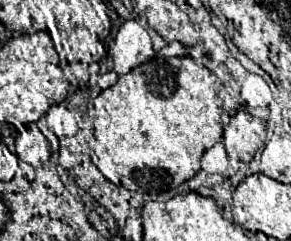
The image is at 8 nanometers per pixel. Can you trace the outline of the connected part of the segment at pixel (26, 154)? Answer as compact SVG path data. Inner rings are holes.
M28 126L20 132L16 140L16 154L22 162L38 168L48 162L48 142L36 126Z

